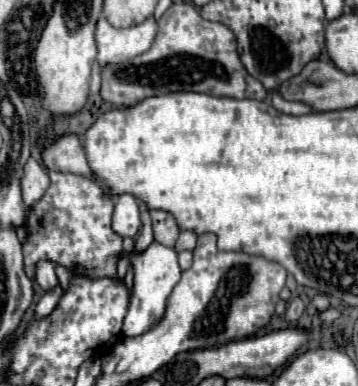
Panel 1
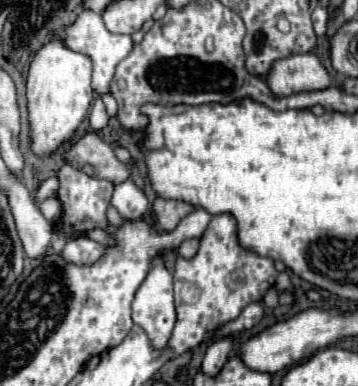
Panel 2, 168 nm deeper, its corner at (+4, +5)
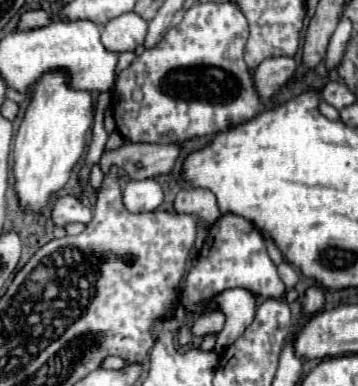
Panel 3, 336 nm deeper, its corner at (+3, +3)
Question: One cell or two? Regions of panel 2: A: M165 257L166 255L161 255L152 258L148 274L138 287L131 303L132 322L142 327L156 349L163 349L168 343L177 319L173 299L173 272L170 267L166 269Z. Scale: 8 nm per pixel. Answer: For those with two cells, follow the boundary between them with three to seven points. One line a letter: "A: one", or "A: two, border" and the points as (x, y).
A: one

